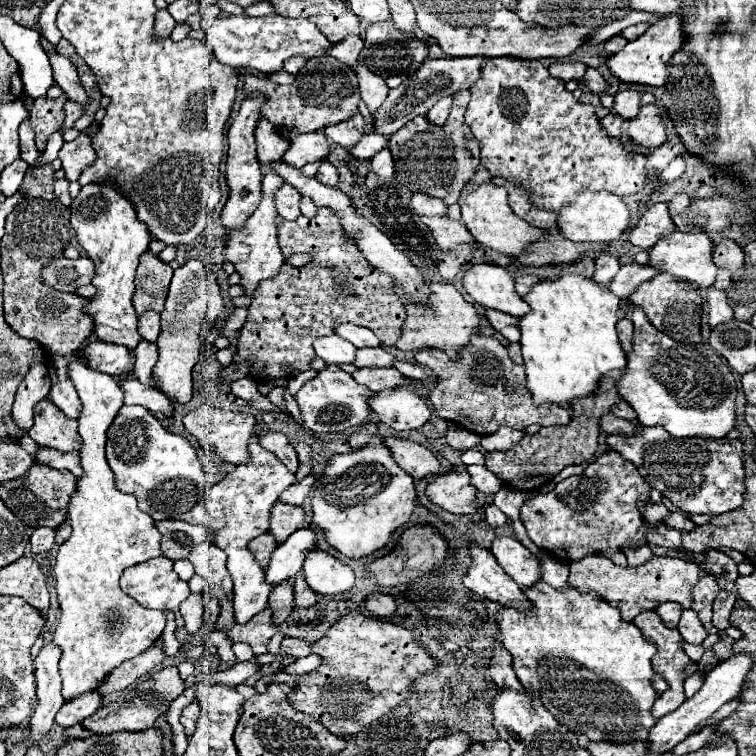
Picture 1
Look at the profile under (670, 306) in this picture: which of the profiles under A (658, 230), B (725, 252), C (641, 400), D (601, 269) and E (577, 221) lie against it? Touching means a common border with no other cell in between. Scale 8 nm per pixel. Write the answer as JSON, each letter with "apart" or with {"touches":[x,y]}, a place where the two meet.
{"A":"apart","B":"apart","C":{"touches":[663,331]},"D":"apart","E":"apart"}

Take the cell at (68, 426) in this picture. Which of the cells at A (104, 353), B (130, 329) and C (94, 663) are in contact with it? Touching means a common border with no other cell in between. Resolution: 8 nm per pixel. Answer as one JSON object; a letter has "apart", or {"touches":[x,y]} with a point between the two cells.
{"A":"apart","B":"apart","C":{"touches":[80,436]}}

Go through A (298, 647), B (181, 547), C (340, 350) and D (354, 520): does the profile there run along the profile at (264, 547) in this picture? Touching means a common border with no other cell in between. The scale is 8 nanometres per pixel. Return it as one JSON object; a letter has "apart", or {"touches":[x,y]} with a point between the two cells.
{"A":"apart","B":"apart","C":"apart","D":"apart"}

